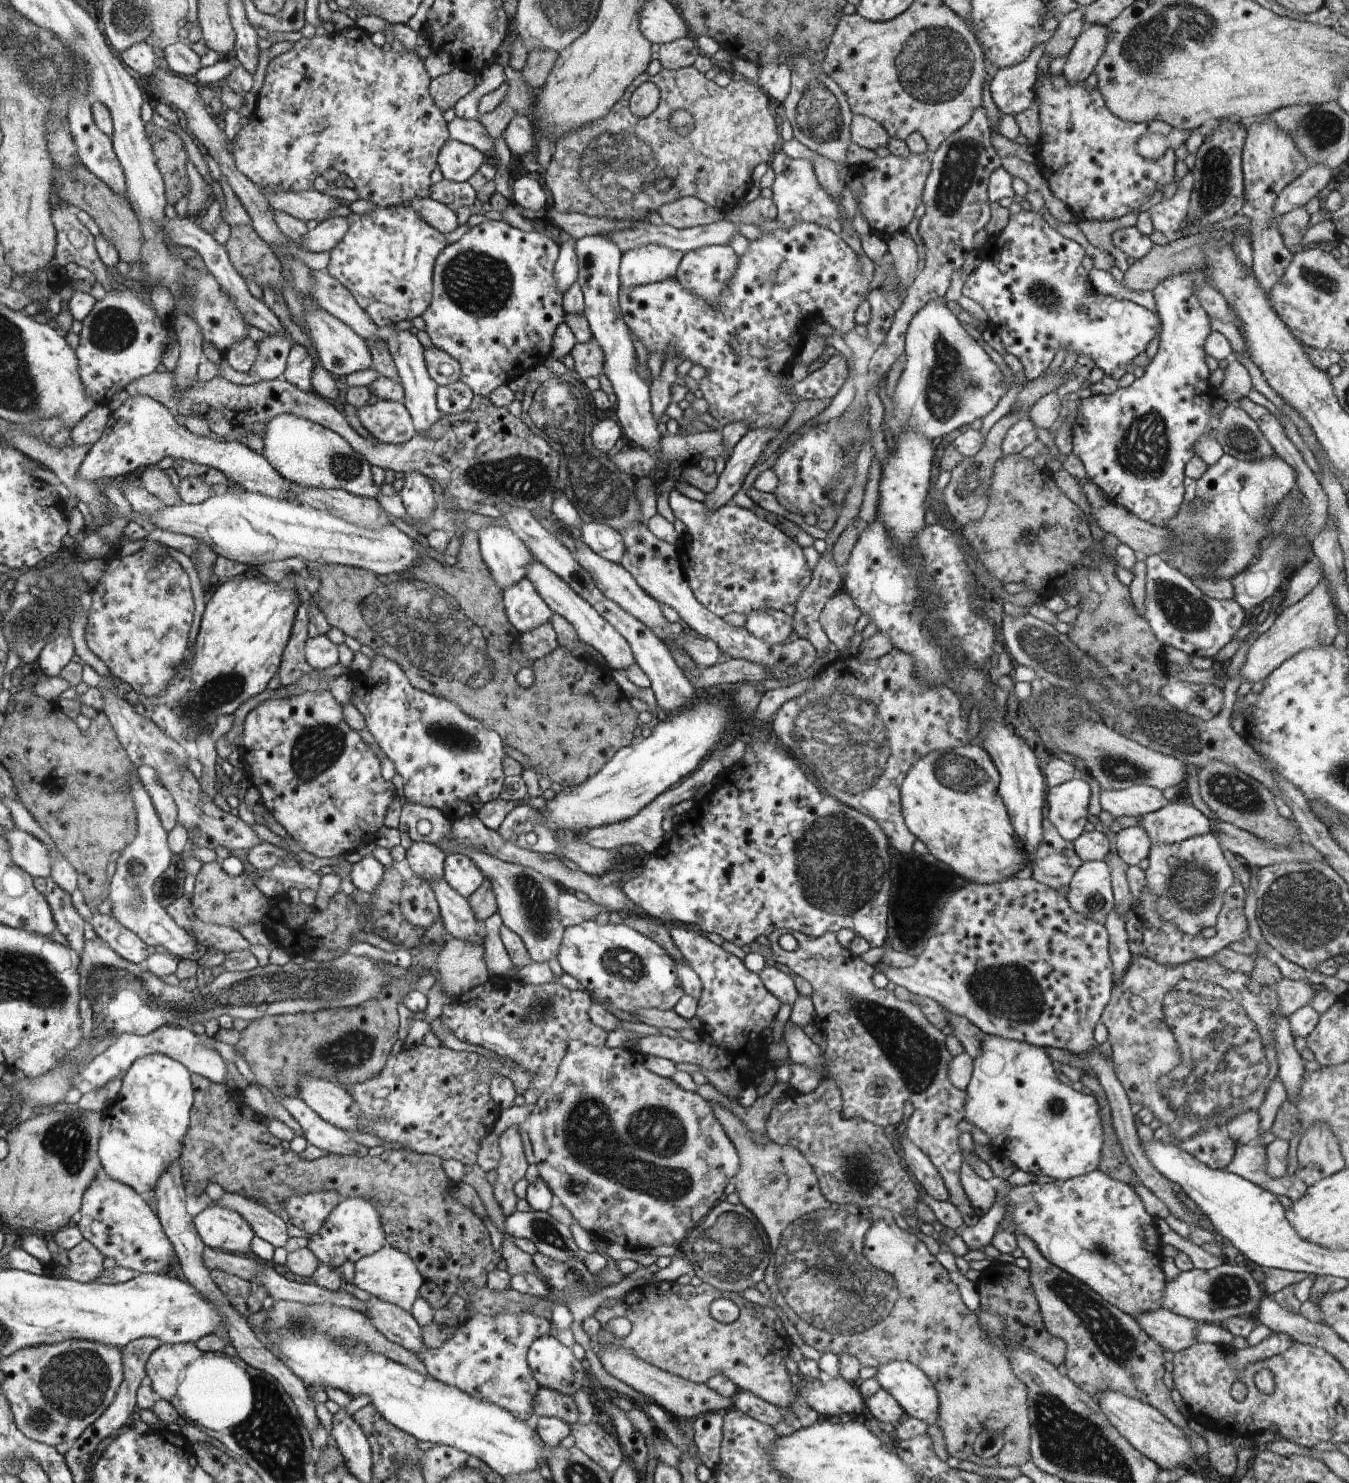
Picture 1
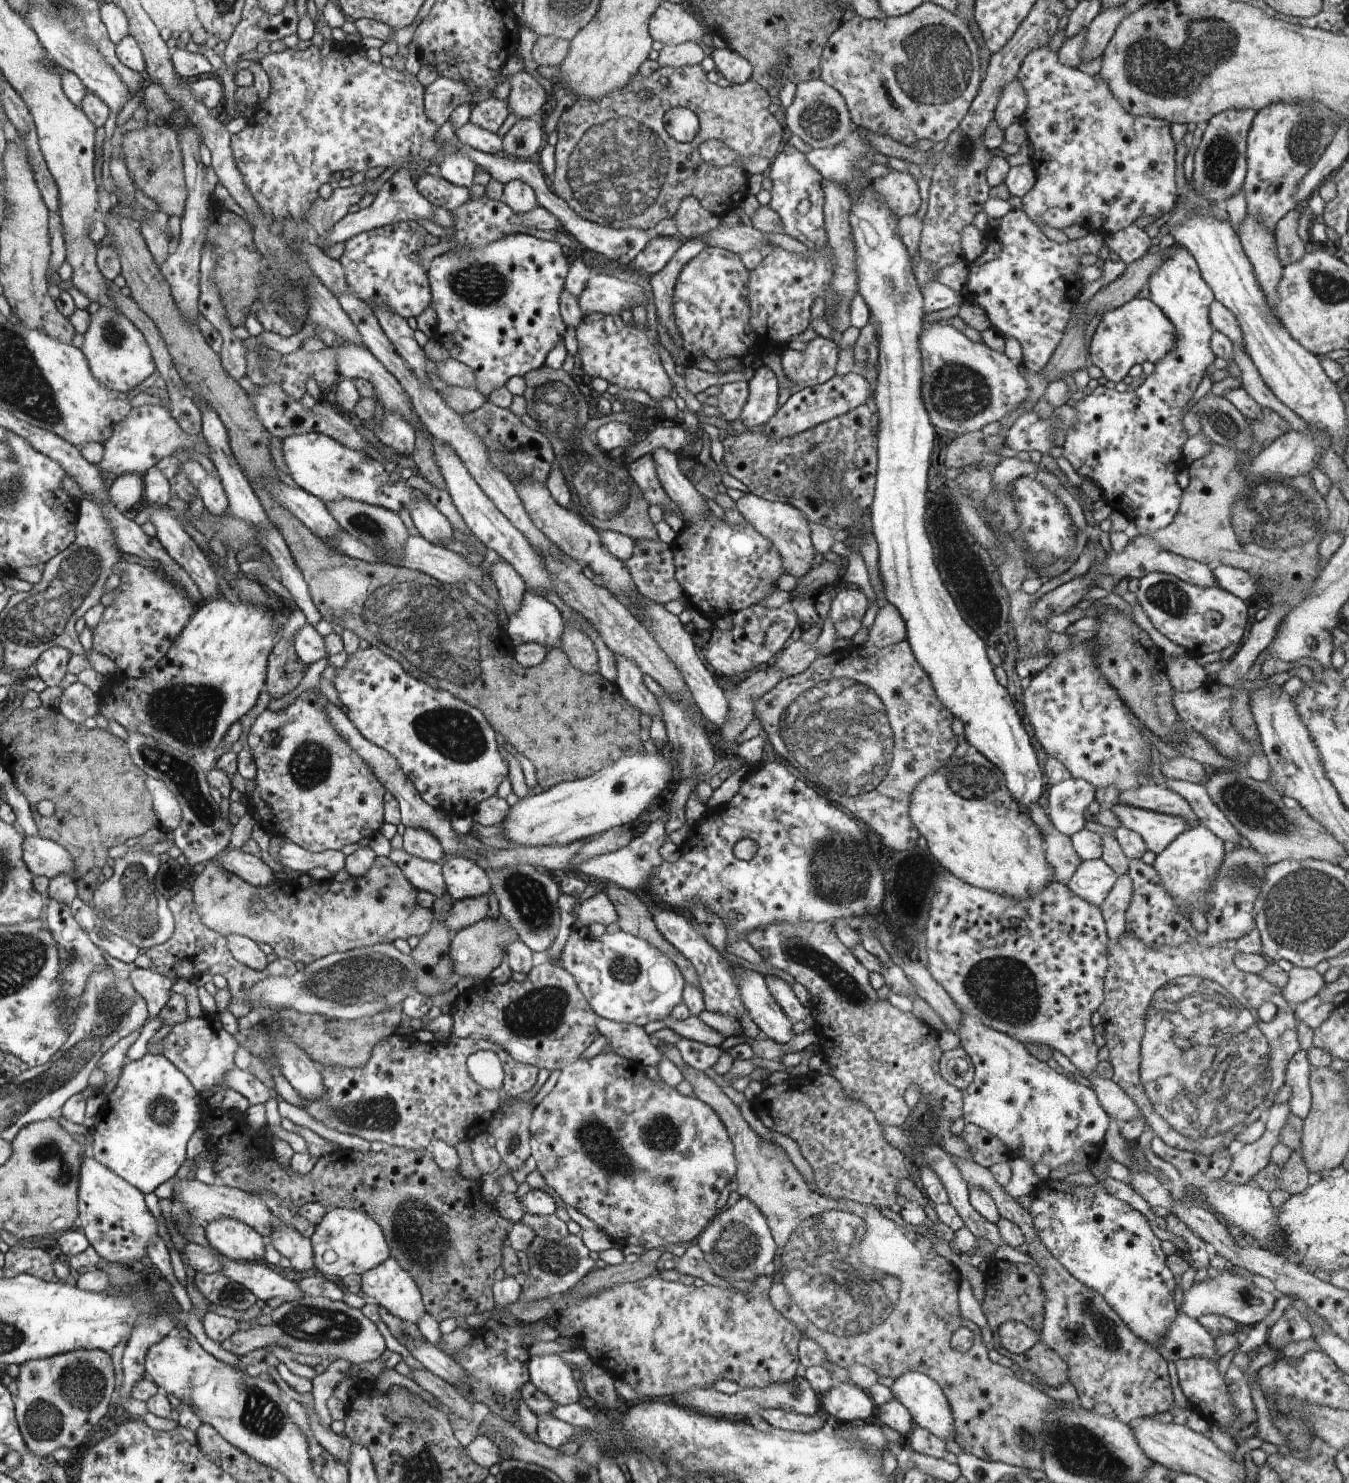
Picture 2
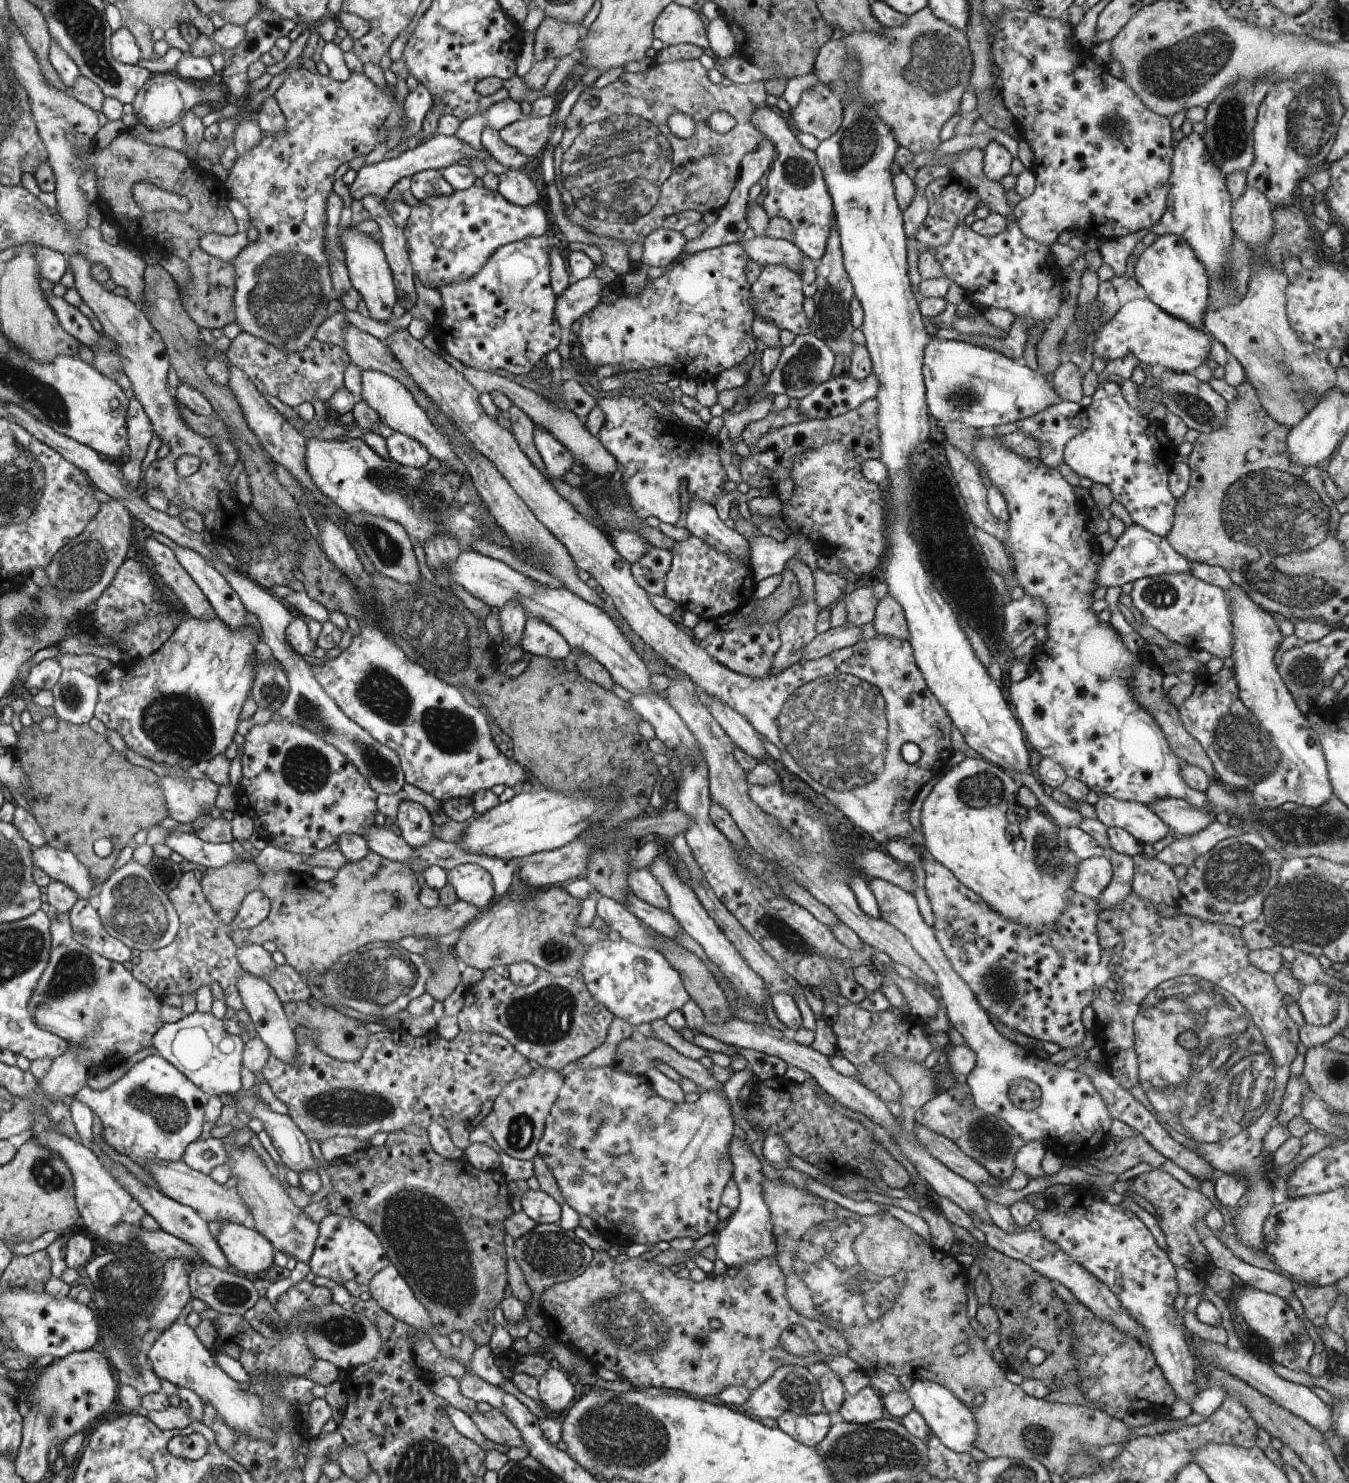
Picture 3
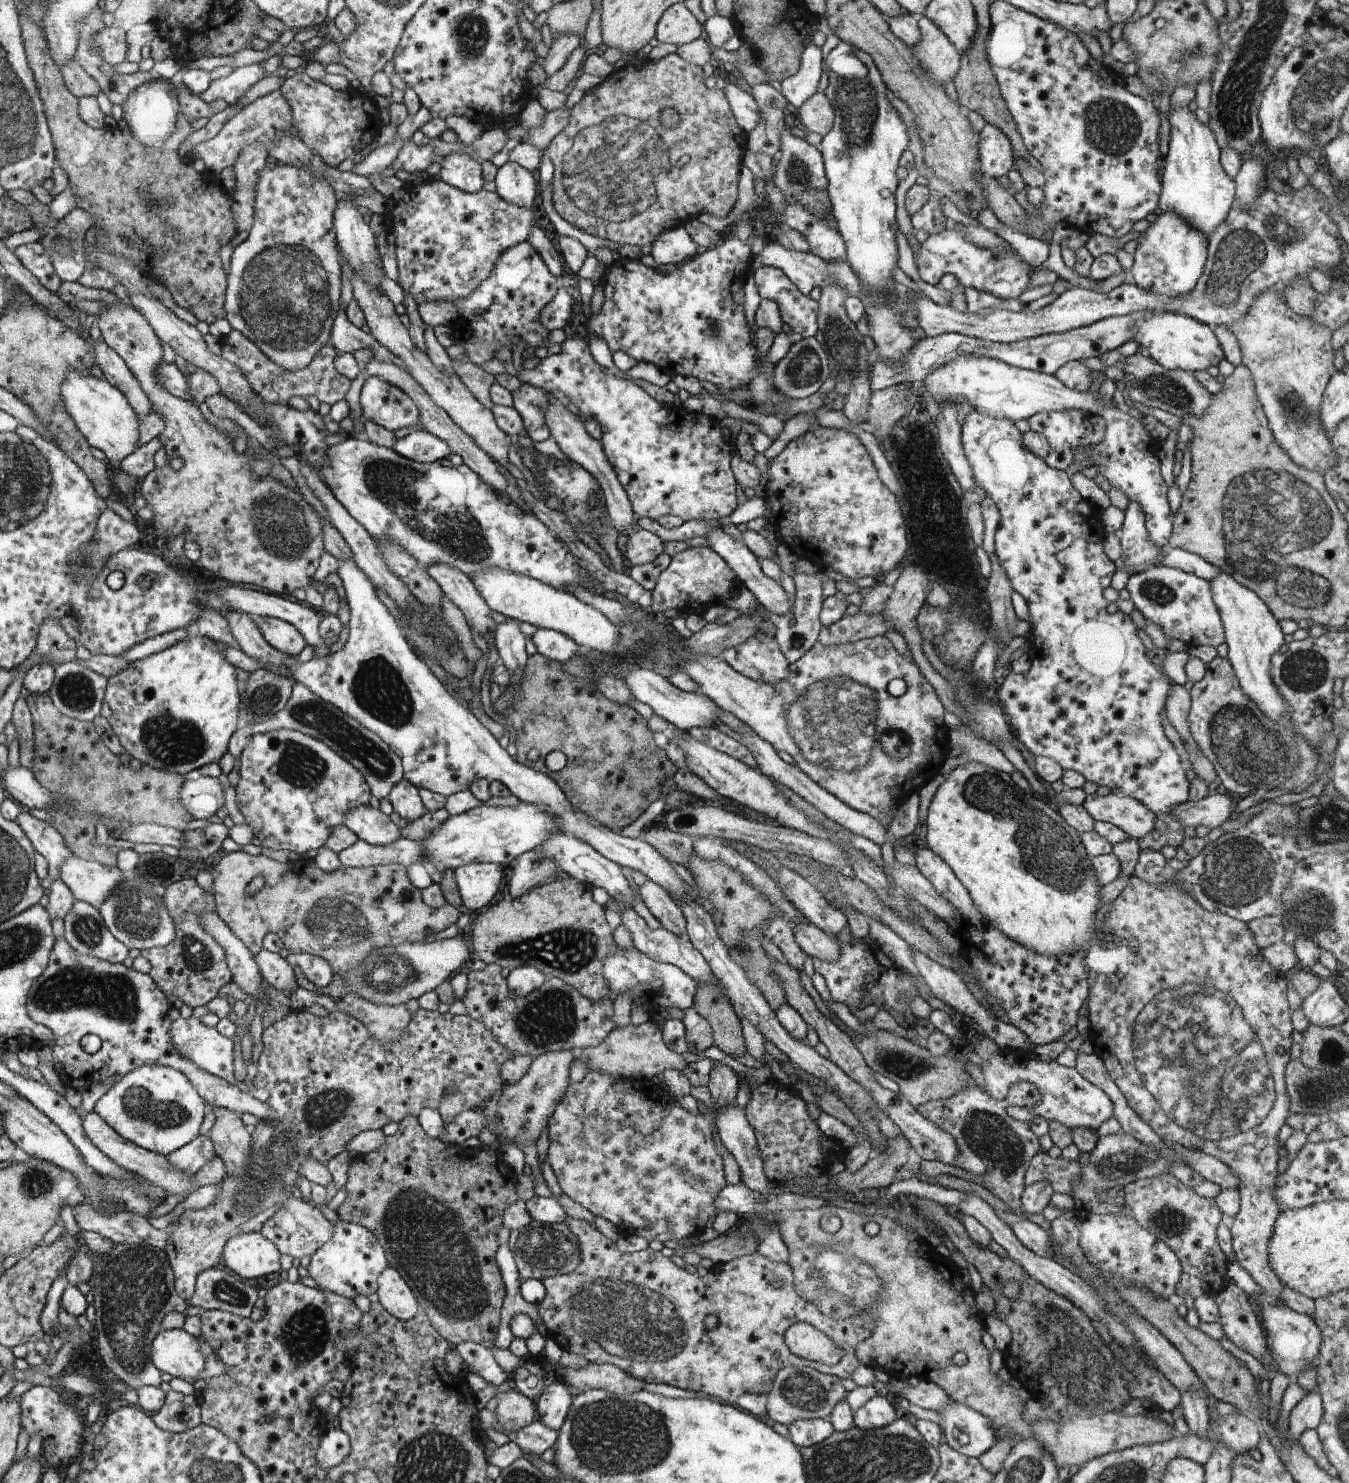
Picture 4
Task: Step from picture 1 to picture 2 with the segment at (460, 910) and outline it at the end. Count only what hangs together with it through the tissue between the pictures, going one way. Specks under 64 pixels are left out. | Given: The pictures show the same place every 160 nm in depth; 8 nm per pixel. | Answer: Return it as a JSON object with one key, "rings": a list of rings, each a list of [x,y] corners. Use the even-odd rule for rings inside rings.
{"rings":[[[392,849],[388,859],[400,868],[400,871],[407,876],[412,886],[419,892],[430,892],[435,898],[440,898],[440,896],[444,896],[447,893],[446,884],[441,872],[441,863],[414,858],[414,856],[410,856],[403,849]]]}

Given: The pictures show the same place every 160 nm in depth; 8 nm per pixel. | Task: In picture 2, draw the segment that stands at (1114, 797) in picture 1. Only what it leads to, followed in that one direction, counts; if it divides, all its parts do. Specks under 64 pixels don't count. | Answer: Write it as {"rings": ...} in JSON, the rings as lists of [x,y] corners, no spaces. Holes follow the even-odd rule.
{"rings":[[[1146,784],[1138,790],[1126,790],[1121,793],[1119,801],[1135,808],[1180,816],[1190,827],[1200,824],[1192,808],[1180,794],[1158,785]]]}

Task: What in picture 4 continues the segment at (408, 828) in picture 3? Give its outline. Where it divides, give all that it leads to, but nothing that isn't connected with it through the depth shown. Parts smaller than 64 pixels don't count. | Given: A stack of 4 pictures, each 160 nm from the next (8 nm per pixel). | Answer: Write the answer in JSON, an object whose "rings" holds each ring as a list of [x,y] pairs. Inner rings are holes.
{"rings":[[[406,778],[399,780],[390,791],[390,794],[387,796],[387,799],[392,803],[393,810],[396,811],[401,818],[405,818],[407,823],[415,821],[417,818],[422,817],[422,814],[426,813],[428,810],[424,806],[424,803],[419,795],[419,788],[412,784]]]}

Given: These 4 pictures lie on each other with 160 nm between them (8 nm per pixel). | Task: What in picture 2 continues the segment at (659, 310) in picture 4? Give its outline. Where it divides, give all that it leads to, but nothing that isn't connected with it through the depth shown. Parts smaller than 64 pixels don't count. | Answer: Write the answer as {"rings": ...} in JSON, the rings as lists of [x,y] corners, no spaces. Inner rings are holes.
{"rings":[[[704,248],[682,268],[674,288],[674,322],[682,338],[682,347],[686,350],[688,361],[709,358],[716,363],[717,360],[732,355],[742,359],[748,350],[755,349],[756,334],[750,328],[749,322],[748,282],[749,271],[741,263],[740,256],[722,248]],[[591,313],[584,315],[584,320],[576,328],[577,353],[582,368],[592,379],[604,379],[620,390],[642,390],[661,402],[674,386],[661,364],[656,335],[657,332],[648,326],[638,328],[635,323],[624,322],[619,314]]]}

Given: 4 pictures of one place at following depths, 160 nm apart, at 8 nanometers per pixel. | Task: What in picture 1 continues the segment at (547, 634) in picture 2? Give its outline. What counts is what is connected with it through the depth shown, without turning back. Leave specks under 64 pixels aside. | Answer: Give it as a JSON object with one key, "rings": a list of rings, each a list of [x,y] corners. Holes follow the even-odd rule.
{"rings":[[[526,578],[503,591],[503,605],[507,621],[520,634],[550,623],[554,617],[554,611]]]}

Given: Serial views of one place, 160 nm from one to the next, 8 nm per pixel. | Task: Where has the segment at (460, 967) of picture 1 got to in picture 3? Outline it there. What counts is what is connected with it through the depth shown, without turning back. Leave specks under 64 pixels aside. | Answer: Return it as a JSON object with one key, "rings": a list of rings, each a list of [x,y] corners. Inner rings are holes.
{"rings":[[[556,886],[535,891],[531,899],[498,900],[463,928],[459,941],[452,949],[462,967],[473,966],[485,971],[524,961],[533,964],[539,971],[557,977],[571,976],[583,982],[581,966],[589,946],[582,944],[574,935],[574,930],[579,927],[576,922],[580,909],[581,902],[577,898]]]}

